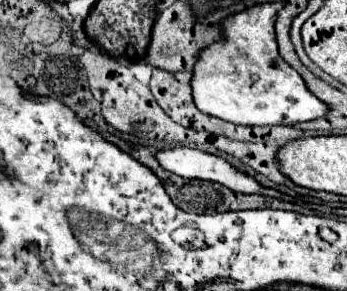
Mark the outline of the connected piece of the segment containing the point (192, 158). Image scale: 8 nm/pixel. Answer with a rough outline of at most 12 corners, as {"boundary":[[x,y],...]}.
{"boundary":[[198,149],[158,151],[170,173],[214,181],[236,193],[260,193],[258,183],[224,159]]}

